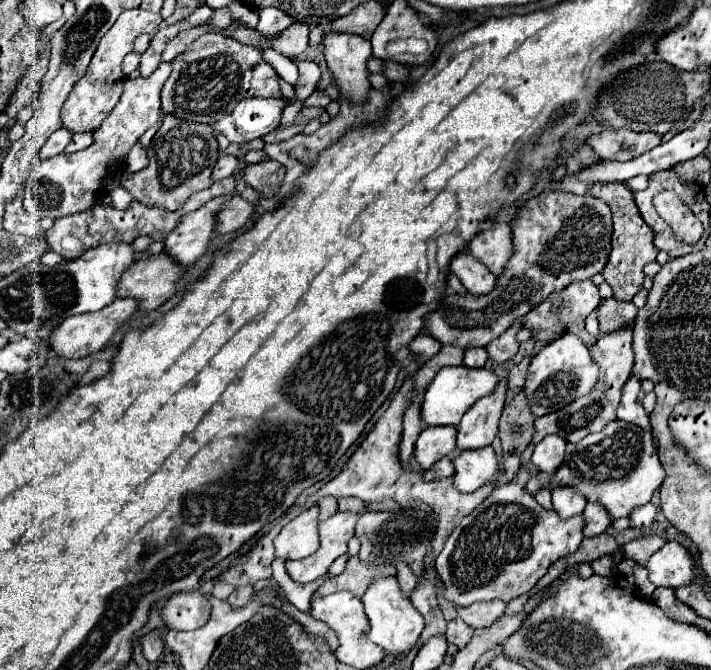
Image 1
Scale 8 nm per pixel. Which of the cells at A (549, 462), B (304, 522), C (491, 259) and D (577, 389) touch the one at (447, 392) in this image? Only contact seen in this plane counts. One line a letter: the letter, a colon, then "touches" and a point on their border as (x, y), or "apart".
A: apart
B: apart
C: apart
D: apart

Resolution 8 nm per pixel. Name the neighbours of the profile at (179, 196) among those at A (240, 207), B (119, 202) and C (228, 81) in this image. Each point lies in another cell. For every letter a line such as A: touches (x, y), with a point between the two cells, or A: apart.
A: apart
B: touches (128, 191)
C: touches (186, 119)

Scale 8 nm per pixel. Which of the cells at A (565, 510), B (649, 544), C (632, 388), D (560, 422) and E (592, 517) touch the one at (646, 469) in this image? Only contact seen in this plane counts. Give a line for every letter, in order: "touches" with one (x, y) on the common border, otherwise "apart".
A: touches (571, 487)
B: apart
C: touches (634, 424)
D: touches (593, 432)
E: touches (602, 506)

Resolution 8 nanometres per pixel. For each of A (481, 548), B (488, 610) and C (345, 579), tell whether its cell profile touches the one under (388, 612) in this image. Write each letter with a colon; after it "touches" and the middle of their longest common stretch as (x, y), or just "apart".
A: apart
B: apart
C: touches (376, 579)

